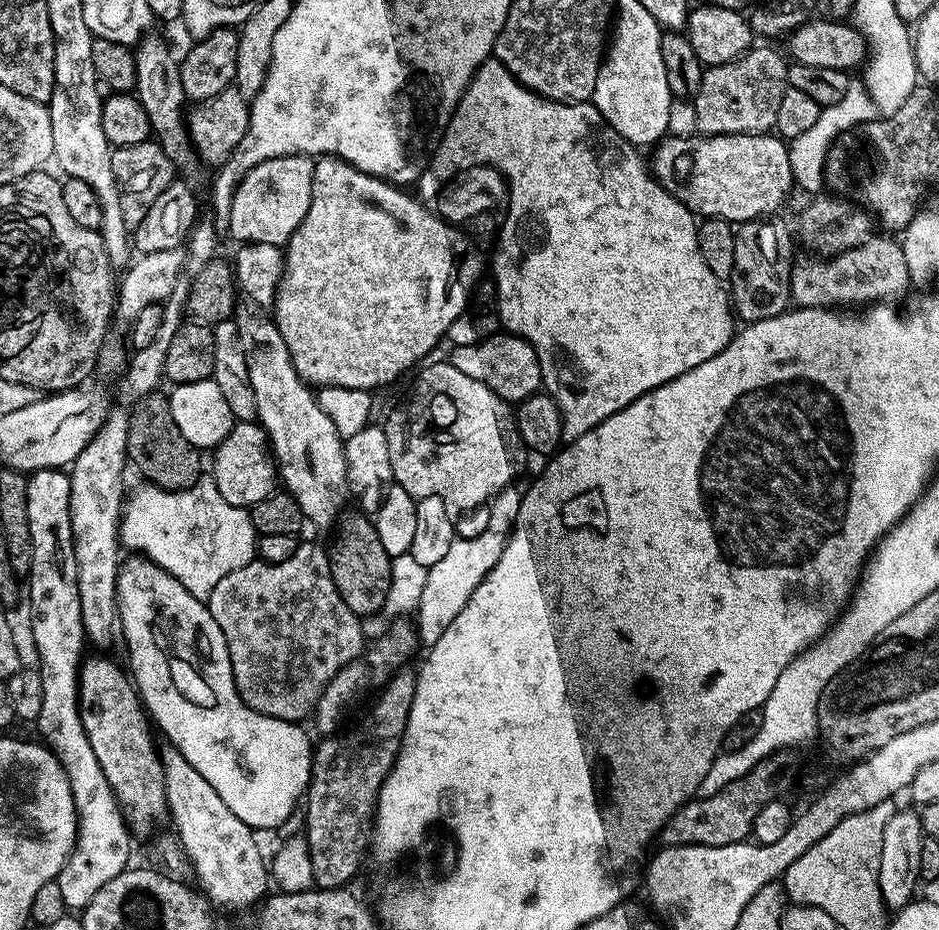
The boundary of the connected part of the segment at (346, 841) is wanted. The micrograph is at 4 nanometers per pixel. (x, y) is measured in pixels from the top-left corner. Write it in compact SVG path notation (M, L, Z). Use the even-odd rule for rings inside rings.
M389 675L383 681L384 689L376 700L376 705L368 712L361 724L353 726L349 732L325 735L315 745L312 754L312 777L308 779L308 791L304 808L304 824L308 827L306 839L310 862L313 863L313 880L317 889L336 888L357 879L360 863L369 855L372 839L373 820L376 817L376 800L384 779L391 772L399 754L400 741L410 714L411 700L415 694L416 676Z

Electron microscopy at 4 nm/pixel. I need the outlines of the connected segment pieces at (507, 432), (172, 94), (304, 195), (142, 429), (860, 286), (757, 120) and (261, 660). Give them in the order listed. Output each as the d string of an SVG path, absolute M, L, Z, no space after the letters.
M443 362L443 364L428 364L425 363L420 373L416 376L416 385L412 388L412 393L407 393L406 399L408 399L408 412L397 412L396 416L391 413L387 413L387 417L392 420L392 424L387 421L383 421L382 427L386 434L386 440L392 440L392 478L395 483L402 486L402 490L406 490L406 494L416 497L417 501L426 499L427 496L436 496L440 500L441 504L444 504L448 508L448 511L452 514L457 512L468 512L471 508L476 508L479 504L487 505L493 497L499 495L504 488L509 487L516 480L516 477L512 474L512 460L516 460L516 435L521 433L521 429L518 427L517 417L514 416L508 420L508 414L514 410L513 405L502 401L502 397L499 397L494 390L490 390L490 386L482 385L482 382L478 382L477 379L470 378L469 375L463 374L460 376L461 370L458 370L449 362Z
M154 37L142 40L135 49L137 78L134 92L149 118L151 133L164 150L164 154L181 175L191 178L190 176L194 175L199 167L201 168L202 162L190 139L187 123L184 121L182 106L185 106L186 99L182 90L179 63Z
M308 156L270 159L250 169L241 180L229 216L229 235L237 243L287 245L311 204L315 161Z
M160 392L143 395L138 408L129 413L127 459L151 485L165 490L187 490L202 477L201 451L188 442L172 418L168 398Z
M874 236L862 246L836 256L814 258L812 262L794 266L790 279L791 301L802 308L850 308L875 303L882 297L888 300L900 297L912 283L901 243L892 240Z
M776 50L772 56L750 56L747 52L744 53L748 60L745 60L743 56L739 56L737 60L731 60L725 64L710 64L703 69L701 74L701 88L695 94L693 110L696 115L695 131L701 136L725 136L726 134L750 134L751 136L758 136L761 134L768 134L776 127L776 123L772 120L772 116L778 118L778 105L782 103L782 94L789 87L788 80L780 80L780 76L788 76L789 61L780 64L780 61L785 59L785 53L780 50Z
M303 541L295 556L280 563L255 560L226 574L208 596L209 615L220 626L225 648L230 650L231 672L239 696L251 709L292 723L314 712L322 691L338 671L359 659L365 651L361 619L342 600L332 578L327 551Z

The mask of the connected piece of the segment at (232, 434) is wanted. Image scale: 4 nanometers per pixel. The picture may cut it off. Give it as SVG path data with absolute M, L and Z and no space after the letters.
M253 421L236 422L224 441L214 448L210 477L217 486L218 494L230 506L251 509L262 498L278 488L278 468L273 461L265 431Z

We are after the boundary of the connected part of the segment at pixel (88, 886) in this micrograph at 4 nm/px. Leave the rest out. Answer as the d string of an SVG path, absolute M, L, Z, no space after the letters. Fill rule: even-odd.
M59 468L38 469L28 476L28 489L26 490L26 514L29 522L29 542L31 544L30 559L32 569L28 572L28 588L30 590L30 610L32 620L30 632L38 656L38 671L42 682L42 706L40 714L34 721L40 737L59 758L64 772L68 776L71 793L74 794L76 812L76 846L72 849L68 860L56 876L56 883L62 890L62 899L68 910L82 910L98 894L98 890L106 882L122 874L129 867L128 859L132 856L132 844L120 803L114 791L107 782L98 759L88 742L83 724L81 722L79 706L79 670L84 658L86 637L83 620L81 618L80 600L78 594L76 562L74 560L74 542L71 538L70 524L70 486L71 478L67 471Z

